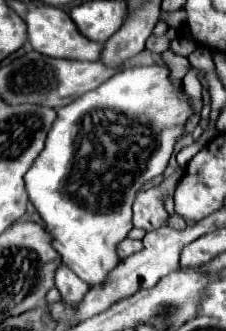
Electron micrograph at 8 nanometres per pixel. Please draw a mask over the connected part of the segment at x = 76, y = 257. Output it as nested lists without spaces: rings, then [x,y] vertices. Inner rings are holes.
[[[165,66],[121,70],[105,80],[99,88],[57,110],[57,120],[49,130],[45,148],[25,174],[25,190],[41,214],[51,236],[51,244],[59,252],[63,264],[67,264],[87,284],[99,284],[99,280],[105,280],[107,272],[119,264],[115,246],[133,228],[131,204],[135,194],[147,180],[163,174],[173,154],[177,140],[175,136],[183,132],[189,114],[191,102],[185,92],[179,92],[171,84],[169,68]],[[135,128],[141,130],[141,138],[135,138]]]

